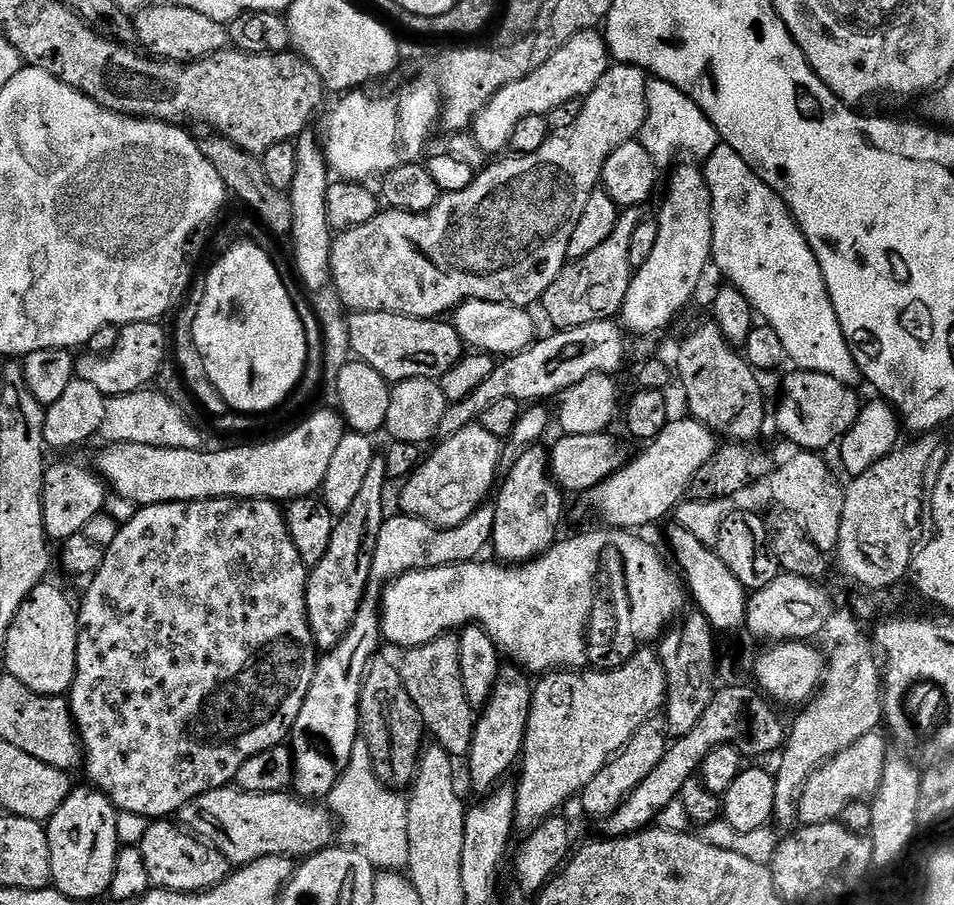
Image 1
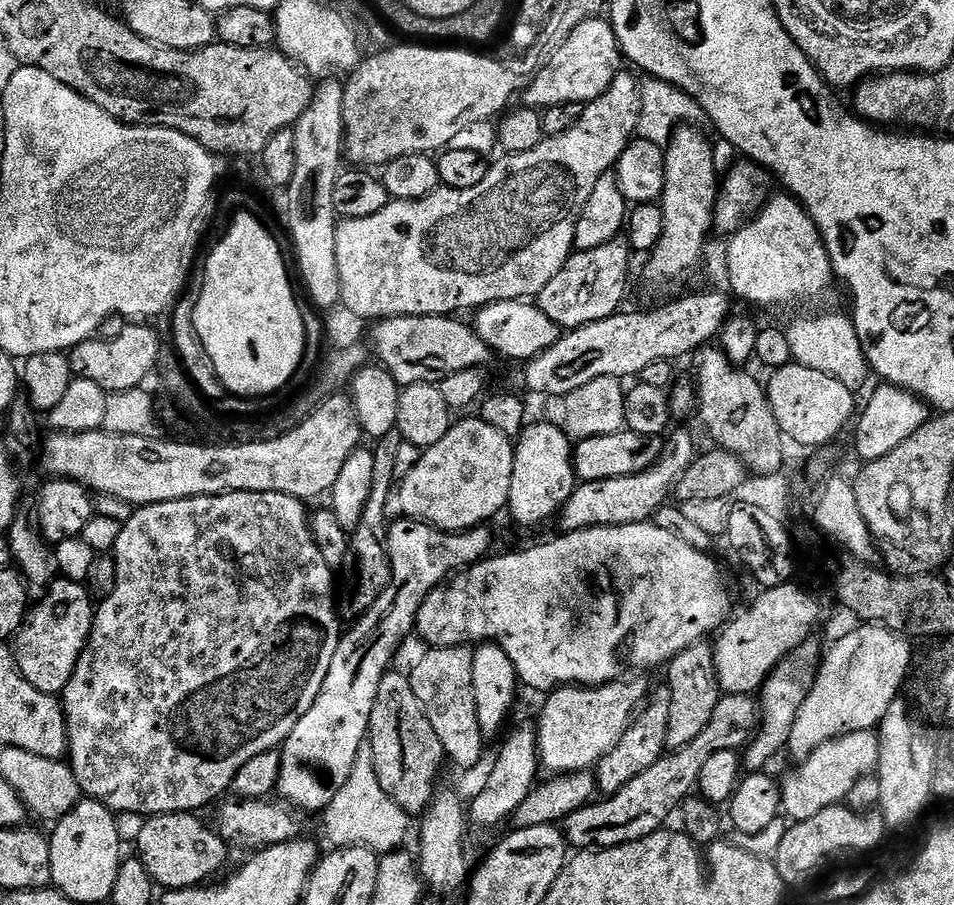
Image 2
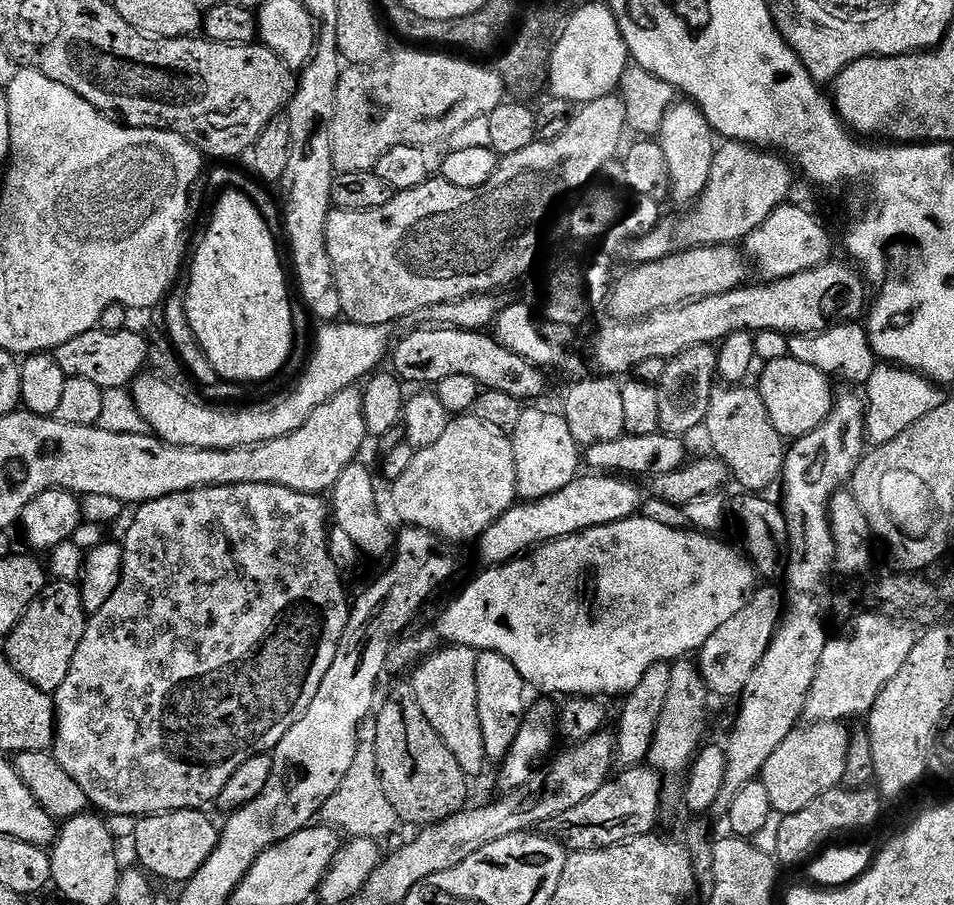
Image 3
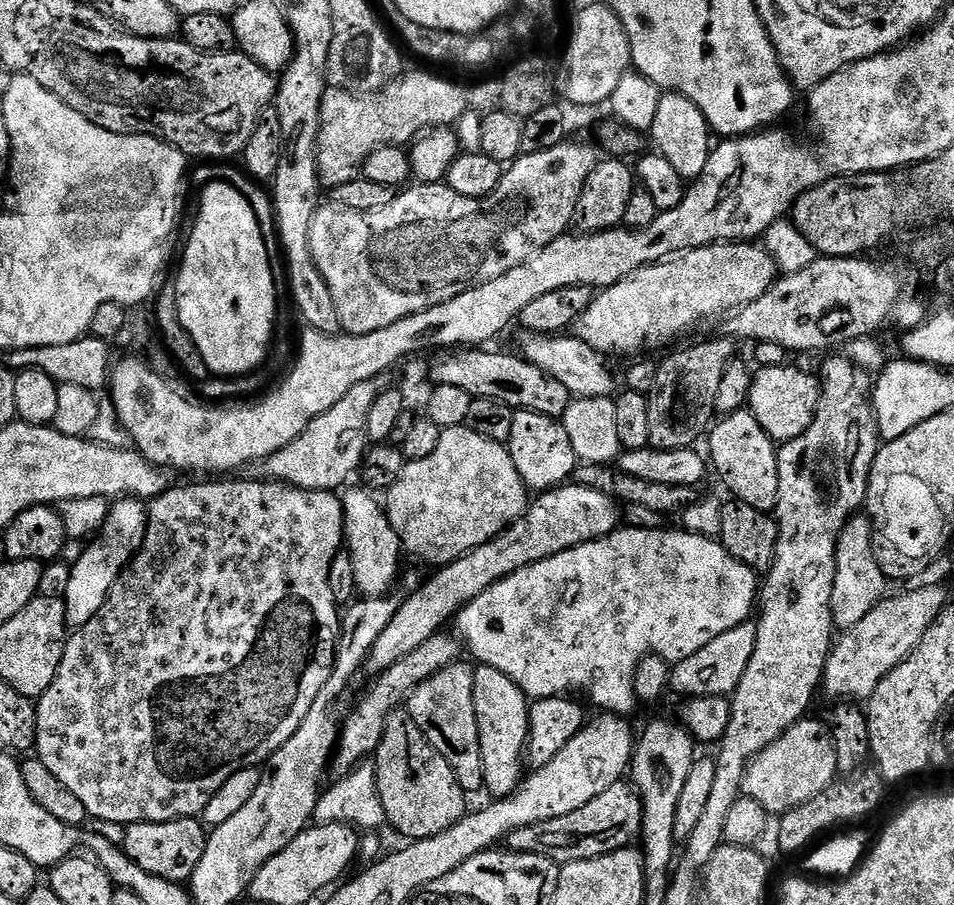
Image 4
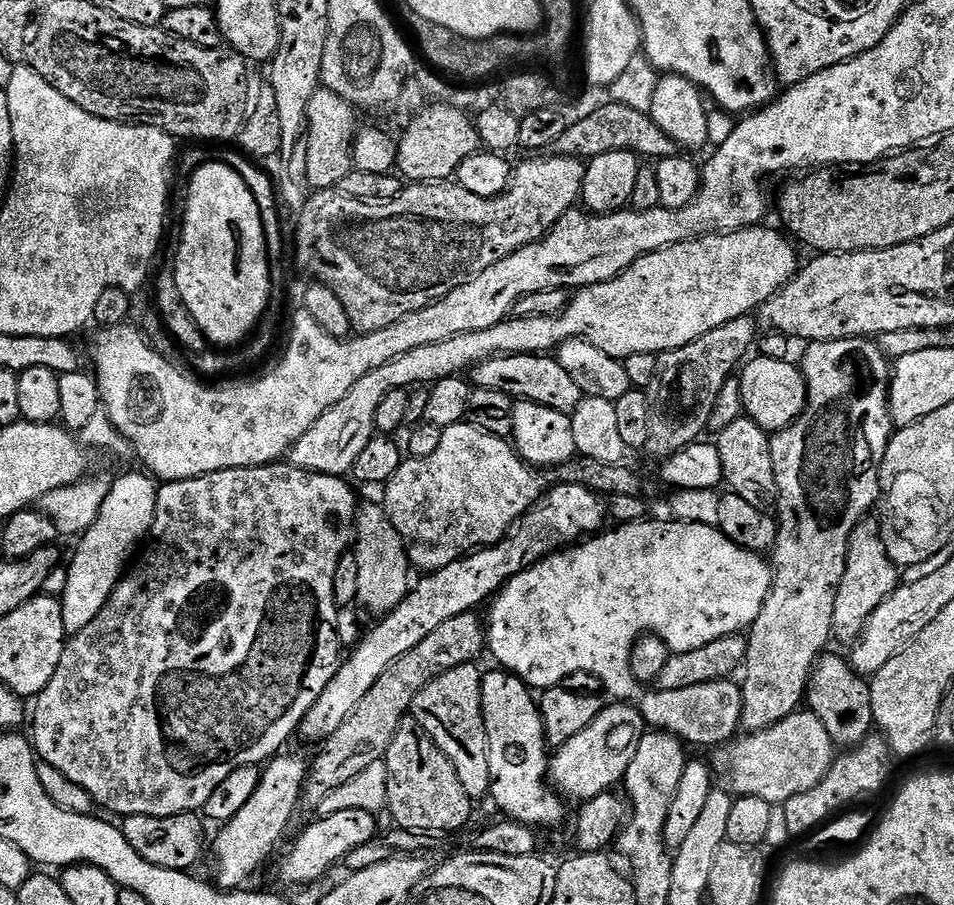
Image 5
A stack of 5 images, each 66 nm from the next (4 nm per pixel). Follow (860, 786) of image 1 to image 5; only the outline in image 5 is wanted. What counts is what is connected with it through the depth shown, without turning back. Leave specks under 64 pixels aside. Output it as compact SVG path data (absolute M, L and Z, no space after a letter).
M807 710L791 712L778 722L751 734L741 735L727 745L724 768L728 771L727 787L736 796L762 798L773 806L782 806L794 794L814 790L830 770L834 759L834 745L826 726Z

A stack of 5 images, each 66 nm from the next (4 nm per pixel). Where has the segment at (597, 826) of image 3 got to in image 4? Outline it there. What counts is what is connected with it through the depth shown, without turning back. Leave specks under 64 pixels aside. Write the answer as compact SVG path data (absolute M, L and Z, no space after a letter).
M623 778L590 802L586 802L586 806L570 810L570 814L562 814L550 822L531 824L528 828L516 828L508 833L506 844L513 852L557 848L560 852L572 852L568 854L579 854L581 857L601 856L619 848L629 847L633 843L632 839L641 835L643 827L644 797L635 783Z

